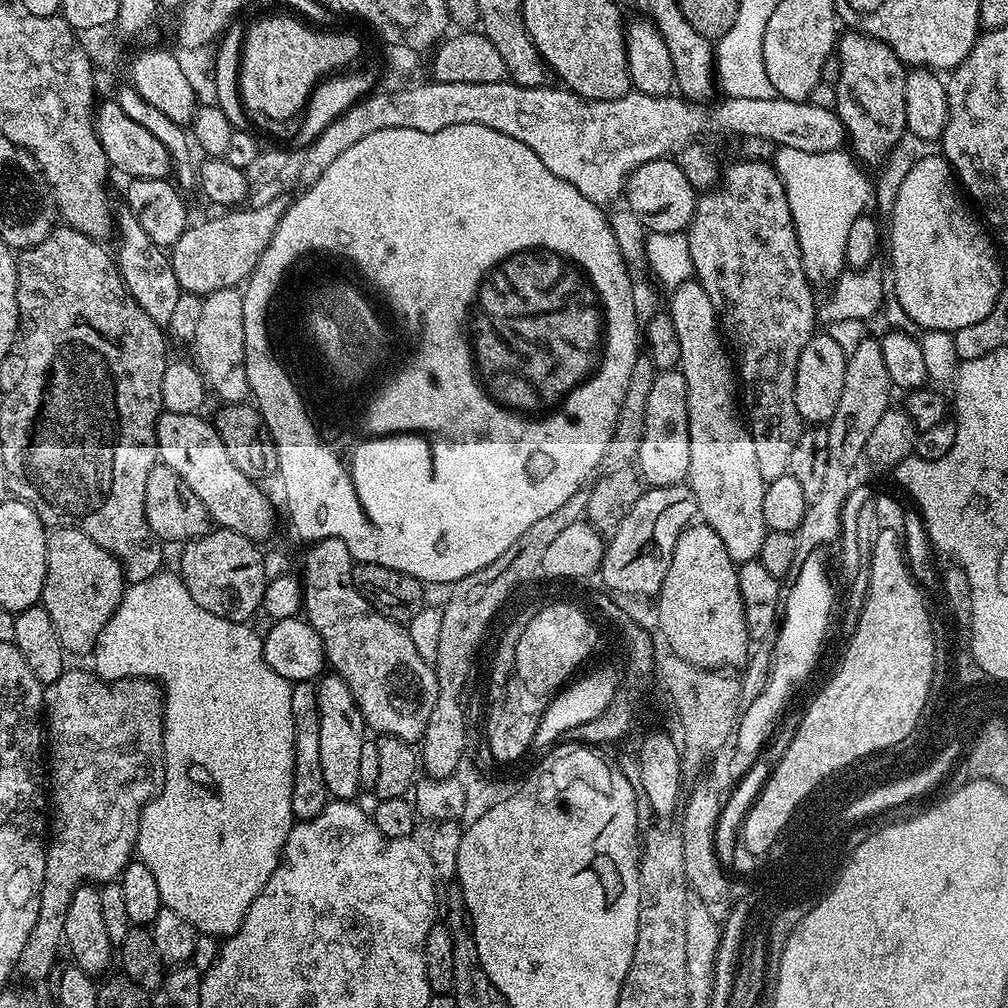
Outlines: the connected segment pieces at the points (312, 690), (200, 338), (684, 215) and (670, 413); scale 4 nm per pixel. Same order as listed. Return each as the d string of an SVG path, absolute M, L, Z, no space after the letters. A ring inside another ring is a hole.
M302 680L292 684L290 708L294 718L294 782L290 794L290 806L297 821L312 820L330 802L326 790L326 778L322 774L321 731L322 714L318 708L316 684Z
M239 287L214 290L202 299L202 315L190 348L196 351L195 363L204 375L211 395L224 404L239 404L249 399L246 378L246 330L242 327L243 291Z
M675 159L651 160L628 176L626 201L628 208L645 224L648 232L684 232L694 218L698 193L690 186L686 174L677 166Z
M660 370L646 401L646 426L642 429L642 446L638 446L635 467L648 488L683 484L690 470L690 422L686 378L679 370Z

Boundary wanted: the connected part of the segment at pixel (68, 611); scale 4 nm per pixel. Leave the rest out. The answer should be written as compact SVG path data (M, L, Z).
M54 528L48 532L46 566L42 603L50 622L54 622L54 630L58 630L58 642L62 642L65 653L91 653L124 597L122 566L112 553L102 550L94 538L77 528Z

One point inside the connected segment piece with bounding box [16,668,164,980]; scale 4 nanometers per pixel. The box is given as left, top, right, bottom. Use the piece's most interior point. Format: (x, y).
(106, 738)

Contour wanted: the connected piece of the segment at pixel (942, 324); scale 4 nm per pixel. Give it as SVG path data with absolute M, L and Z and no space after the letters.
M940 154L915 163L910 174L903 179L895 199L892 219L886 228L888 260L892 263L890 292L891 295L892 292L896 295L901 310L920 330L954 334L962 330L962 326L974 326L974 322L982 322L982 318L986 318L986 314L994 310L994 302L998 302L998 294L1006 286L1000 260L996 257L997 245L982 227L981 221L972 217L972 212L964 205L963 199L965 197L958 187L952 165Z

